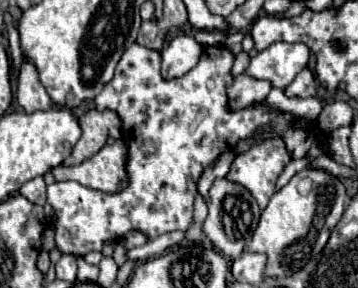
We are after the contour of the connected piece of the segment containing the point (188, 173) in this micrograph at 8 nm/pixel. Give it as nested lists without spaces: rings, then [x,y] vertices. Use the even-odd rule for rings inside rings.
[[[132,44],[120,58],[118,66],[116,66],[116,72],[114,72],[114,78],[110,84],[106,84],[102,88],[102,92],[96,96],[96,108],[98,110],[114,110],[120,120],[122,120],[122,138],[128,146],[128,160],[126,160],[126,174],[128,174],[128,186],[122,188],[120,192],[114,192],[114,194],[104,194],[104,192],[98,192],[98,190],[86,190],[82,184],[78,182],[54,182],[52,186],[48,186],[48,204],[54,208],[56,212],[56,248],[62,250],[64,254],[74,254],[74,256],[84,256],[92,250],[102,250],[102,244],[104,242],[110,242],[110,240],[118,240],[122,238],[126,232],[130,230],[140,230],[144,232],[150,240],[154,240],[156,236],[160,234],[166,234],[166,232],[172,232],[172,230],[188,230],[188,226],[192,224],[192,208],[194,208],[194,196],[196,196],[196,184],[198,184],[198,178],[202,176],[204,168],[208,168],[222,152],[226,150],[234,150],[234,146],[238,144],[238,140],[242,138],[248,138],[252,142],[258,142],[254,140],[254,130],[260,128],[260,126],[268,126],[274,116],[278,114],[276,110],[268,110],[266,104],[262,106],[254,106],[250,110],[230,110],[226,106],[226,84],[232,82],[232,74],[230,74],[230,68],[232,68],[232,62],[234,62],[234,54],[226,48],[226,46],[208,46],[202,50],[202,56],[200,56],[200,62],[188,72],[184,74],[182,78],[174,78],[174,80],[164,80],[160,76],[160,52],[156,50],[146,50],[146,46],[140,46],[140,44]]]

